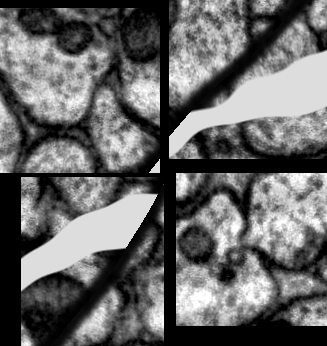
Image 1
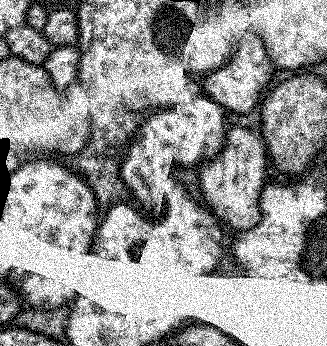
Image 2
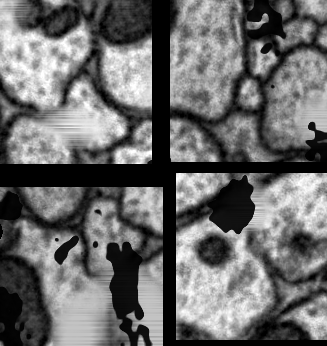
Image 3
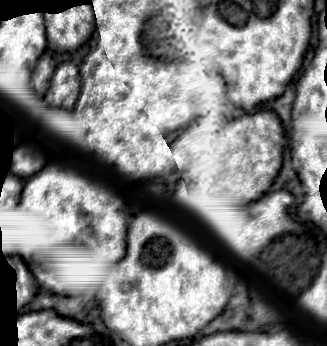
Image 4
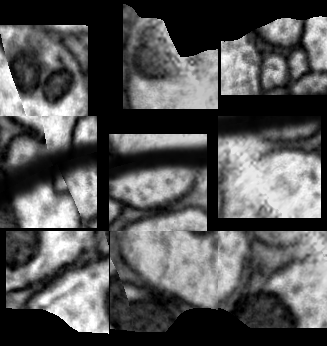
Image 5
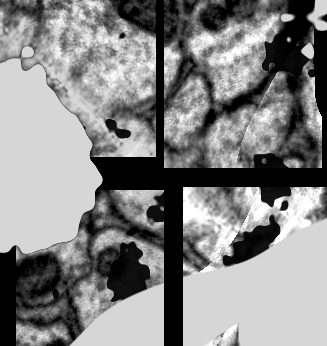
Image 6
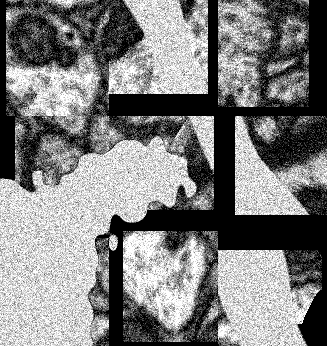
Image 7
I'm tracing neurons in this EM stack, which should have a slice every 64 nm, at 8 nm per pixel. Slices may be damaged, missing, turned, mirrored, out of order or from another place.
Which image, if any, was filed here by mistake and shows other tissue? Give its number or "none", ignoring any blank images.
none

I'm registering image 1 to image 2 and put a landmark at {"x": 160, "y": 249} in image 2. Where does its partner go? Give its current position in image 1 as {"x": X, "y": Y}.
{"x": 191, "y": 284}

